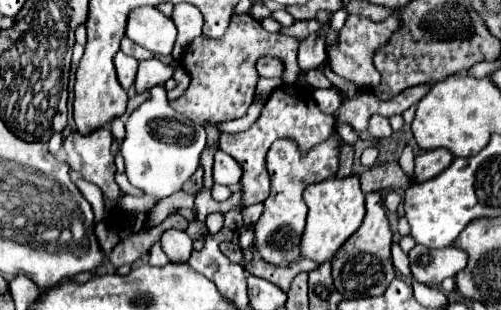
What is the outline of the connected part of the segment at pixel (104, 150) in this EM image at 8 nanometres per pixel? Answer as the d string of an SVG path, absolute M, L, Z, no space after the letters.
M109 128L93 132L93 136L81 136L73 132L65 138L63 148L67 152L67 164L81 172L87 182L97 184L103 190L103 196L109 200L119 200L123 196L121 188L115 182L115 162L111 154L113 134Z

